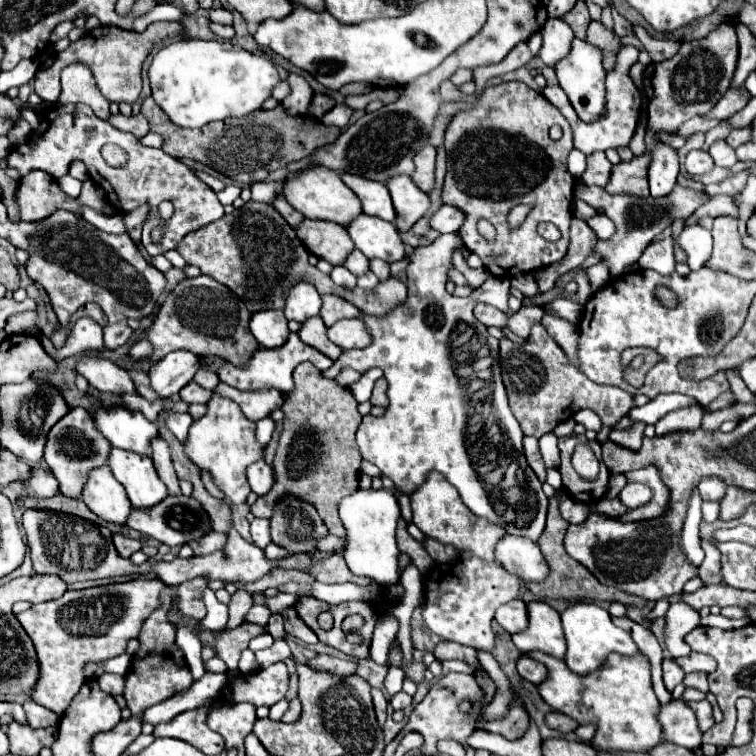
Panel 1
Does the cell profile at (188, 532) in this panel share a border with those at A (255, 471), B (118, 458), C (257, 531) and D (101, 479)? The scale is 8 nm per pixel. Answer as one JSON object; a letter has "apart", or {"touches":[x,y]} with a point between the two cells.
{"A":"apart","B":{"touches":[151,507]},"C":"apart","D":{"touches":[129,516]}}

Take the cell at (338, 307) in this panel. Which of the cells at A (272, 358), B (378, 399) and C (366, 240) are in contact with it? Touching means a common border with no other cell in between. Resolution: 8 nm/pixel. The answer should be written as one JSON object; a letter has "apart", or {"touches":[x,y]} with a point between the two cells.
{"A":"apart","B":"apart","C":"apart"}

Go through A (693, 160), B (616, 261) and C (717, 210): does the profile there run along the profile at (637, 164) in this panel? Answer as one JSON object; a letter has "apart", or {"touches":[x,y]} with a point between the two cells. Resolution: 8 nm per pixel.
{"A":"apart","B":{"touches":[624,194]},"C":"apart"}

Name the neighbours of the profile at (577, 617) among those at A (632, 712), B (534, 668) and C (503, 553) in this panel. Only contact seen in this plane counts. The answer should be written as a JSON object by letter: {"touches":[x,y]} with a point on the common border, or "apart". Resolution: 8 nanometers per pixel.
{"A":{"touches":[598,667]},"B":"apart","C":"apart"}

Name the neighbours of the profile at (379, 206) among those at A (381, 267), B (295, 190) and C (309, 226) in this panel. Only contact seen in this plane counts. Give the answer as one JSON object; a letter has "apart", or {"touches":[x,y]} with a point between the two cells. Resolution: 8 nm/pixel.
{"A":"apart","B":{"touches":[353,193]},"C":"apart"}

